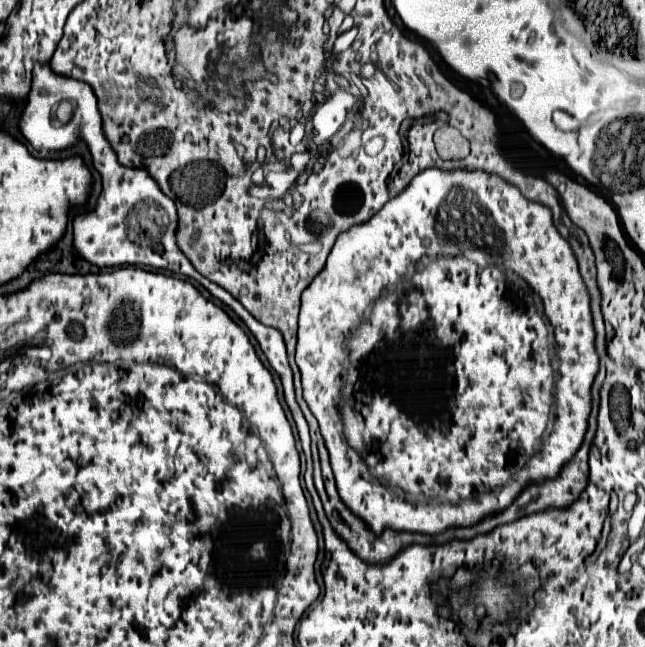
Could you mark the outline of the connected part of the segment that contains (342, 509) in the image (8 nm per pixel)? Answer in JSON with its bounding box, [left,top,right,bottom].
[323,480,421,562]

